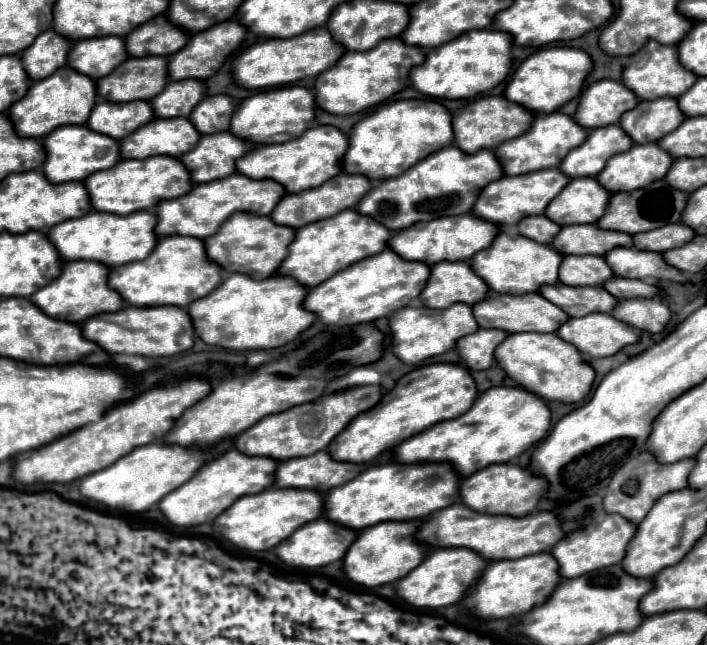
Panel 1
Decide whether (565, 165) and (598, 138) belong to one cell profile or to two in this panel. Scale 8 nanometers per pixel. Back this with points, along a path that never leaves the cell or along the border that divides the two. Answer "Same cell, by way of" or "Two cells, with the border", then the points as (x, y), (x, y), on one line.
Same cell, by way of (571, 161), (594, 153)

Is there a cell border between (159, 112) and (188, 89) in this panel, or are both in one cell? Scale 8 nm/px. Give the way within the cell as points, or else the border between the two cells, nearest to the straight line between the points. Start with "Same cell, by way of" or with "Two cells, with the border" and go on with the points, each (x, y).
Same cell, by way of (158, 106), (172, 89)

